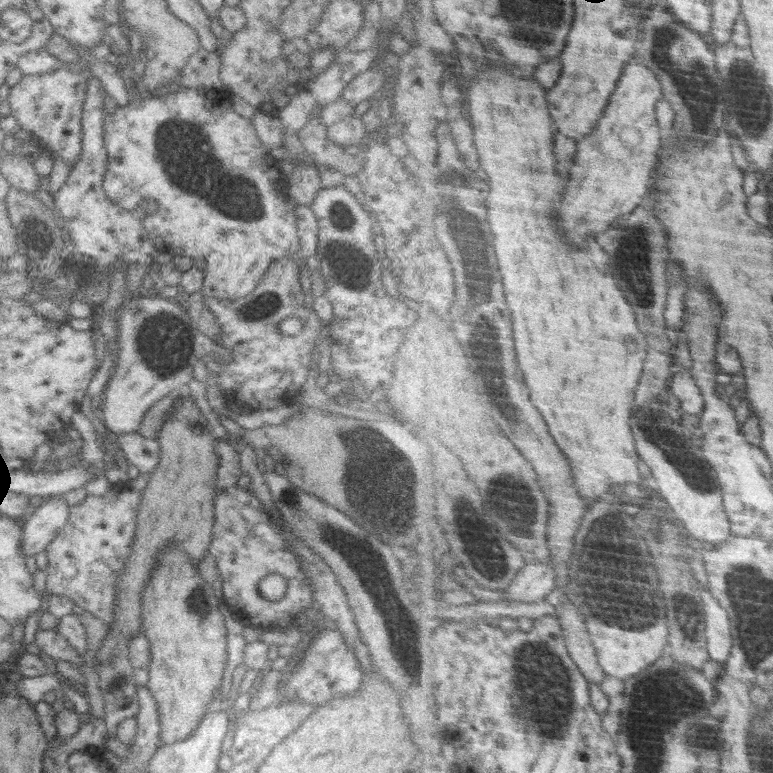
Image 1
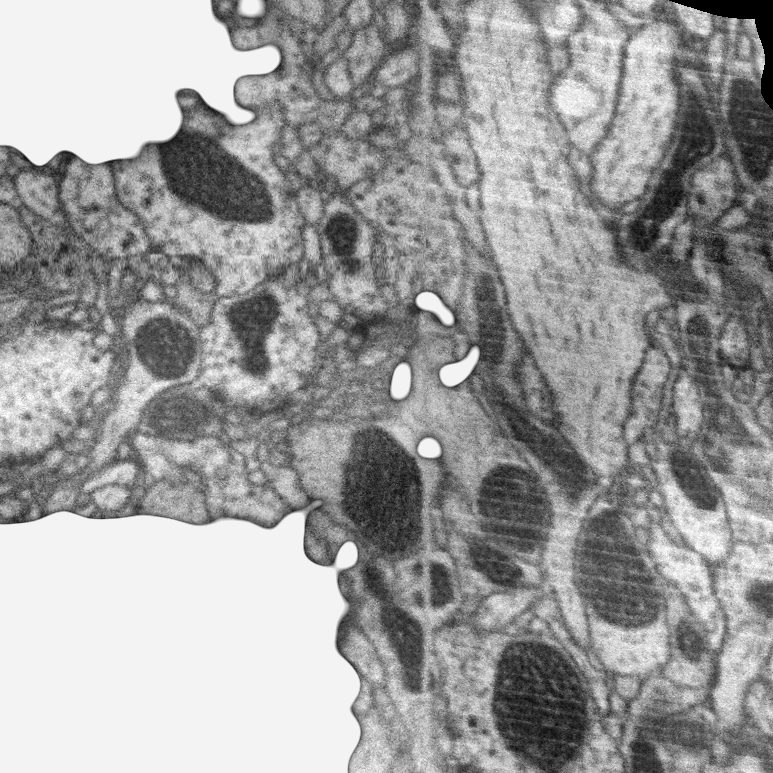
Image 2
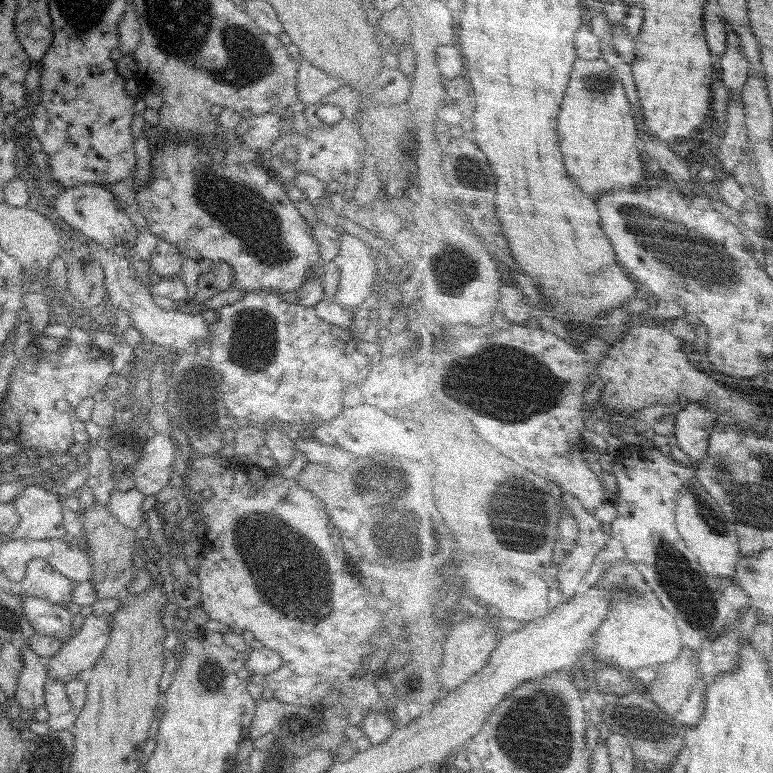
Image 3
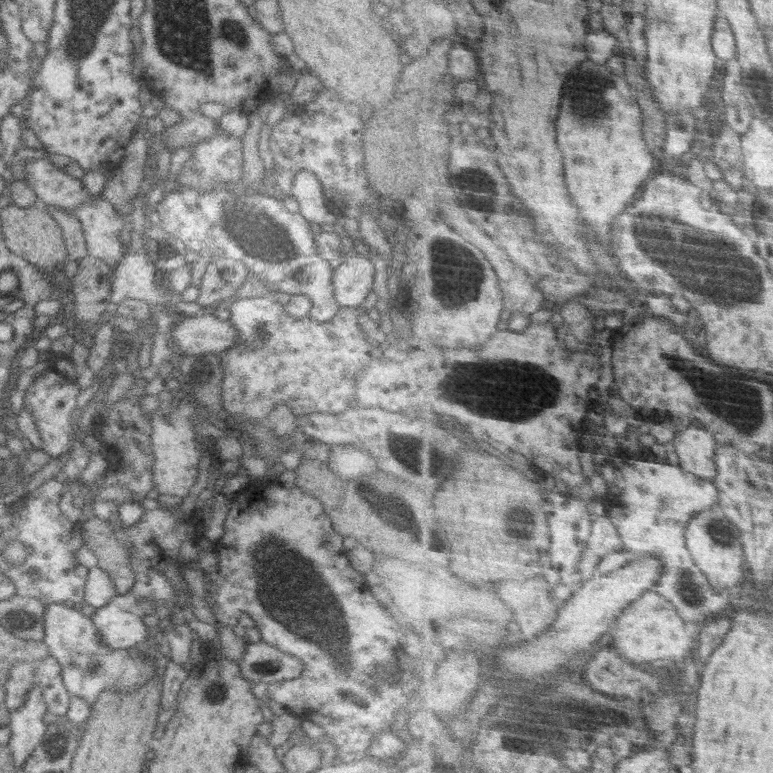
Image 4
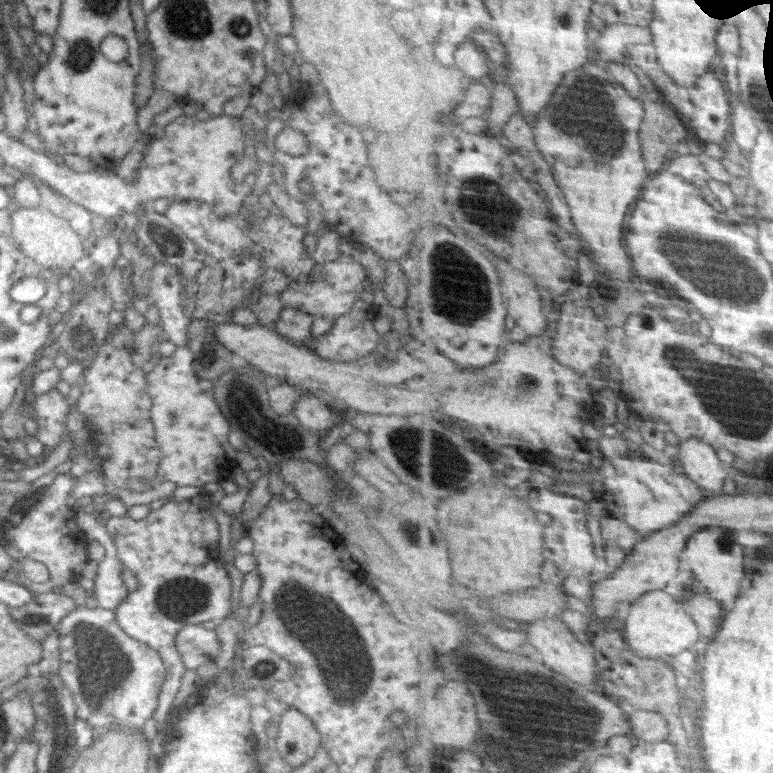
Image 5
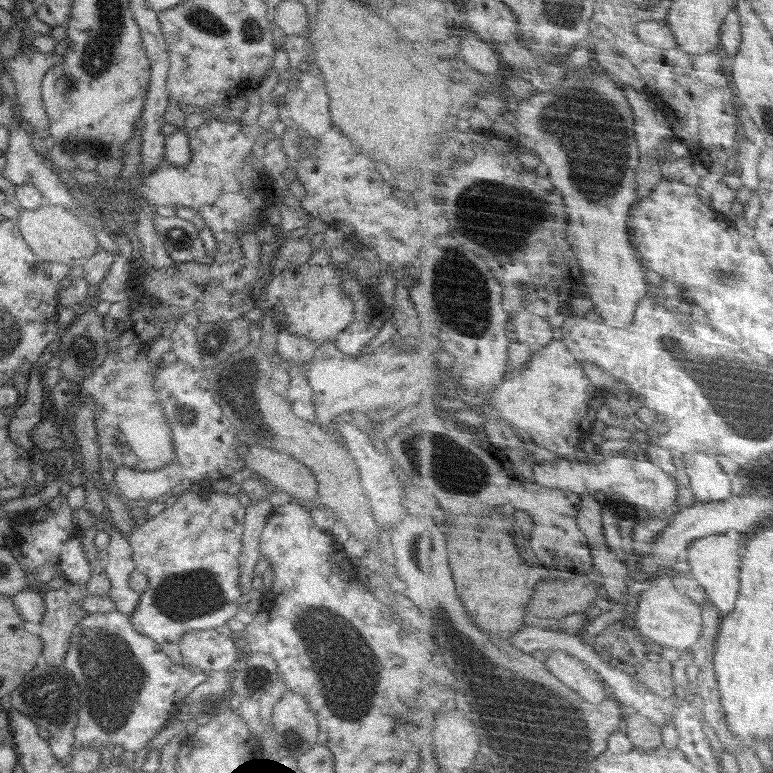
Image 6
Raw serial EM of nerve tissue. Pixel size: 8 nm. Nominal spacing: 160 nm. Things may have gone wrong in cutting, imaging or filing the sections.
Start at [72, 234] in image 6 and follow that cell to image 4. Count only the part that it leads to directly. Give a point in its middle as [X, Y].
[31, 232]

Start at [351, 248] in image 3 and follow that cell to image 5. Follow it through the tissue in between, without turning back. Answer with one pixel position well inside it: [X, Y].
[329, 292]

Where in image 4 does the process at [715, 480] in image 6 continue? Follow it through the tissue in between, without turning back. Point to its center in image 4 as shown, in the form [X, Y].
[698, 450]

